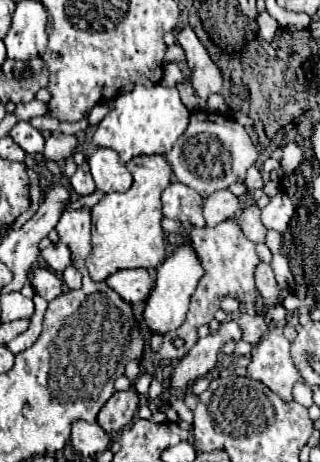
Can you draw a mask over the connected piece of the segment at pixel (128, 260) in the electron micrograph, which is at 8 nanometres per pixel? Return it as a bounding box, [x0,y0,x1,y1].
[86,155,171,281]

